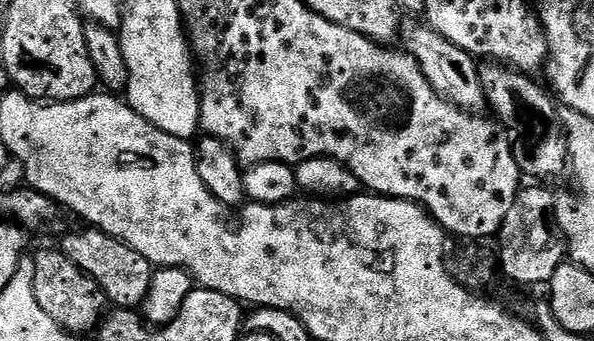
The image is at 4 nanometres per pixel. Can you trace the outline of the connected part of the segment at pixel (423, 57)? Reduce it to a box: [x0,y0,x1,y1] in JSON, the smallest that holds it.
[401,23,487,113]

